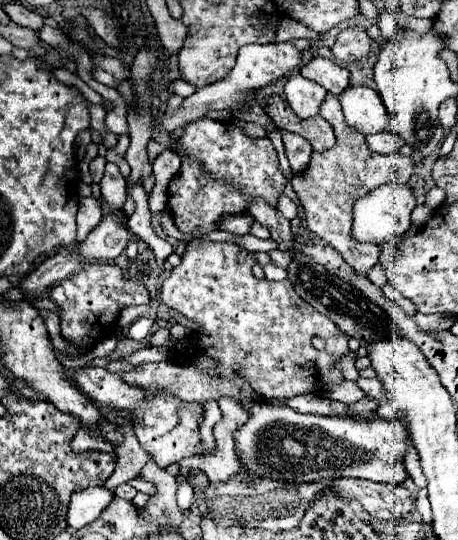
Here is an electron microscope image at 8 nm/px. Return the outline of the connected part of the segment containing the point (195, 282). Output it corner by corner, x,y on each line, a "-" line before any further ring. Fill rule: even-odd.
190,242
190,248
182,254
182,262
172,268
170,276
164,280
160,290
160,300
168,308
178,310
182,316
198,324
198,330
194,330
188,336
188,352
194,352
192,348
198,348
202,354
210,356
216,366
208,370
200,370
196,364
192,364
184,354
174,350
174,356
166,362
148,362
140,364
128,372
122,372
122,380
126,384
138,386
144,390
146,398
156,396
158,392
168,392
176,396
182,402
188,404
200,404
204,406
206,400
220,400
224,396
234,398
244,410
250,410
256,402
272,402
272,400
290,400
298,394
310,394
314,388
324,388
328,384
342,384
344,374
336,366
340,358
344,358
348,348
348,334
340,332
328,316
316,312
304,298
296,296
290,280
258,280
252,274
254,258
244,248
230,244
230,242
-
316,330
320,330
320,336
326,338
326,346
322,350
316,350
312,346
312,338
316,336

